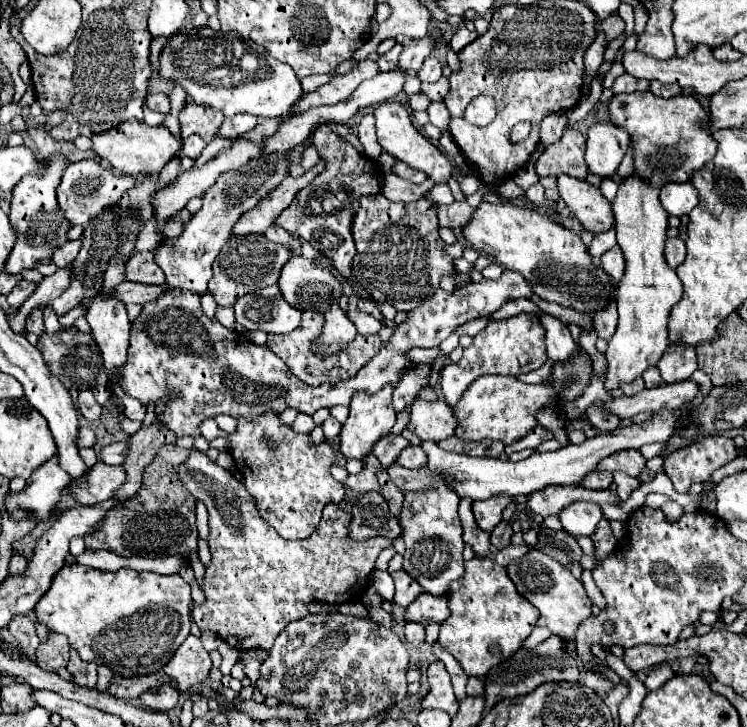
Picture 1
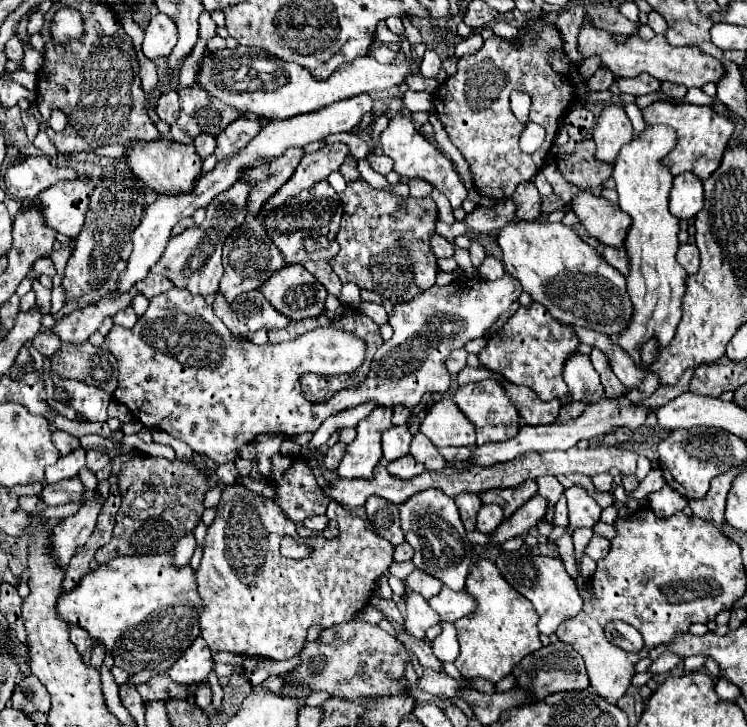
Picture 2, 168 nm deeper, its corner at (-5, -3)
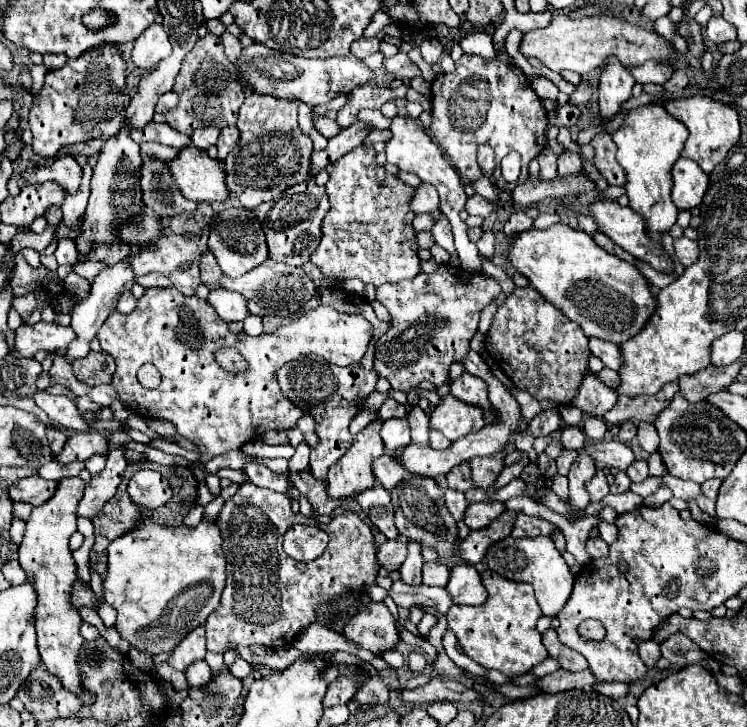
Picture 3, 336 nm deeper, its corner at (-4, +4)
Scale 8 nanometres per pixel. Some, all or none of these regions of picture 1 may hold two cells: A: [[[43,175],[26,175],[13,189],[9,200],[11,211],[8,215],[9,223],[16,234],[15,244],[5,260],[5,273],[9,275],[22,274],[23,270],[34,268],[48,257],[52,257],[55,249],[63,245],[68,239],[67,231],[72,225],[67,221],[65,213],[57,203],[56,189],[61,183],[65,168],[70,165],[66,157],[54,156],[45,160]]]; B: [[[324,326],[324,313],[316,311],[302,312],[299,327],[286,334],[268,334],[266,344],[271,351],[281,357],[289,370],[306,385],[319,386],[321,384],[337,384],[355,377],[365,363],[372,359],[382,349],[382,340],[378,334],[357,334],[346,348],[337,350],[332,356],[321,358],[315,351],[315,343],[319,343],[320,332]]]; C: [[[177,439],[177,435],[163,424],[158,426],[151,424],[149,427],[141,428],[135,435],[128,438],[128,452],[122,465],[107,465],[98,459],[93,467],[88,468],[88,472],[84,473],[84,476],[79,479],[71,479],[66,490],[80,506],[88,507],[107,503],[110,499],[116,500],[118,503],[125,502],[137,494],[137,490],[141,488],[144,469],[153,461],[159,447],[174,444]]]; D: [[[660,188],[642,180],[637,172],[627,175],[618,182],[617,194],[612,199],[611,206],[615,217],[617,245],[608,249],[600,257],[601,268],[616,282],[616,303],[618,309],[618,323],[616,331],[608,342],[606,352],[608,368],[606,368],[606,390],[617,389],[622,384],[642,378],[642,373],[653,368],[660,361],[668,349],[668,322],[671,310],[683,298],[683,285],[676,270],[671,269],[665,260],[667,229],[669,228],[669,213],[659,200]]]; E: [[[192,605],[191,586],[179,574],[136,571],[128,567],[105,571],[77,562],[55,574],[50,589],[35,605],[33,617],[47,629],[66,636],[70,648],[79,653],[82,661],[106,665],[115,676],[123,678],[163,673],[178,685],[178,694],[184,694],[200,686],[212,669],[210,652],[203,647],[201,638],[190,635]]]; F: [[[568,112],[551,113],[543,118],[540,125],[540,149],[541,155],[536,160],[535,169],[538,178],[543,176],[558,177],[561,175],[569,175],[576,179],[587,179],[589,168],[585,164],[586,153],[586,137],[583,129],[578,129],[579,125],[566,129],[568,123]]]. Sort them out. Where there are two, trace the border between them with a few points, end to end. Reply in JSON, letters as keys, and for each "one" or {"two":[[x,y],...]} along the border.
{"A":"one","B":"one","C":{"two":[[122,465],[125,473],[124,482],[111,495],[111,498]]},"D":{"two":[[618,244],[624,258],[624,272],[616,282]]},"E":{"two":[[190,635],[182,641],[162,667],[161,670],[163,672]]},"F":{"two":[[566,129],[557,142],[541,149]]}}

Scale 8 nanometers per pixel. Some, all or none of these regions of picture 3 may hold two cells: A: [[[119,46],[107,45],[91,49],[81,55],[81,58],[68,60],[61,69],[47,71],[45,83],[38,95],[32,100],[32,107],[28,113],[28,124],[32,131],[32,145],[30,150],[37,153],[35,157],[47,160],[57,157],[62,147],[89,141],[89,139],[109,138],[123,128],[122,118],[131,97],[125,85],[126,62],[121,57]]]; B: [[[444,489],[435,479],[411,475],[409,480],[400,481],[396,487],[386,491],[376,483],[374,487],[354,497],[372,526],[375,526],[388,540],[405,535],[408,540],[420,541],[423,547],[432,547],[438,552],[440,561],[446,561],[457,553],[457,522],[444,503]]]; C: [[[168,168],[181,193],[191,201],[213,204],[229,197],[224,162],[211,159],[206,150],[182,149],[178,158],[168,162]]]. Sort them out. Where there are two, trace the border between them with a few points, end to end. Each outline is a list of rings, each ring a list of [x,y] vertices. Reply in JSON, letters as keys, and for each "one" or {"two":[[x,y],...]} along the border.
{"A":"one","B":{"two":[[389,492],[388,495],[393,508],[393,523],[400,533]]},"C":"one"}

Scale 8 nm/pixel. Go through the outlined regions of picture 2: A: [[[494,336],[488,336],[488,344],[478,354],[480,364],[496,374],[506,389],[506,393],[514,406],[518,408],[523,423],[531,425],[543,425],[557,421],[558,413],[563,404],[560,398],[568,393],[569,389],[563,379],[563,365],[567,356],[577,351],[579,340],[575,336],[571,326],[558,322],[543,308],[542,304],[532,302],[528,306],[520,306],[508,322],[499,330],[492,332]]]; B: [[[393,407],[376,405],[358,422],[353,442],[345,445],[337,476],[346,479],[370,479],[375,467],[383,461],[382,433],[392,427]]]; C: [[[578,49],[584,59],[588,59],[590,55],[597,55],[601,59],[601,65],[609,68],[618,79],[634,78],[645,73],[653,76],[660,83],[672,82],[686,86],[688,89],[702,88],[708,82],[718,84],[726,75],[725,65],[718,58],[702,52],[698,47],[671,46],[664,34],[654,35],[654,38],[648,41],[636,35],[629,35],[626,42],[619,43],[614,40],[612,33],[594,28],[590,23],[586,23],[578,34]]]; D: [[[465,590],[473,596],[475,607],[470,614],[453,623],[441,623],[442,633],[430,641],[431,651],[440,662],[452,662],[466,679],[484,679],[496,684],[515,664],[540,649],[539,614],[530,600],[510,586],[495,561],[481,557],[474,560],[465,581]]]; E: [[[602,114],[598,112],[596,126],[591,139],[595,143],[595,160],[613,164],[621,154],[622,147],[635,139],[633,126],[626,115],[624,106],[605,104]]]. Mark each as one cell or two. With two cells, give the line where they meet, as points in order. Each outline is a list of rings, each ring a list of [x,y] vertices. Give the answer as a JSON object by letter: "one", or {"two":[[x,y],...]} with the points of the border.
{"A":{"two":[[500,378],[502,377],[514,383],[528,386],[542,400],[559,399]]},"B":"one","C":"one","D":{"two":[[453,623],[459,645],[459,653],[453,662]]},"E":"one"}

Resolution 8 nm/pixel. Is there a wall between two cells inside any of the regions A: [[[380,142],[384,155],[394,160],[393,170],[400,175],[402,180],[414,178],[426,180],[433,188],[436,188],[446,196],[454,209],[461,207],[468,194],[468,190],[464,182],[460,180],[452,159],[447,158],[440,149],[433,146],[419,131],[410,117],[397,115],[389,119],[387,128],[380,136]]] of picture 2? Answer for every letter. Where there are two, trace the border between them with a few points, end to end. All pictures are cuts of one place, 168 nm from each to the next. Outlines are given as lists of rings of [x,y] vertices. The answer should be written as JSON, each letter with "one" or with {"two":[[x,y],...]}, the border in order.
{"A":"one"}

